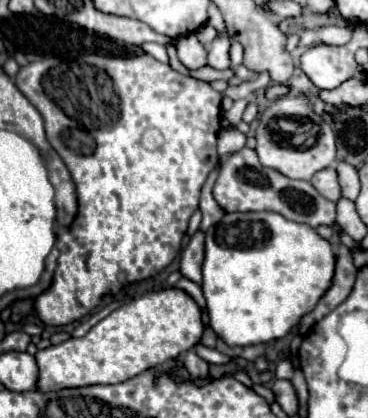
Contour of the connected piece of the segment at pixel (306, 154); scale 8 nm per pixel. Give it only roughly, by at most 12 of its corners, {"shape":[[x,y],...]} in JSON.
{"shape":[[306,95],[258,117],[264,167],[308,181],[336,163],[332,125]]}

